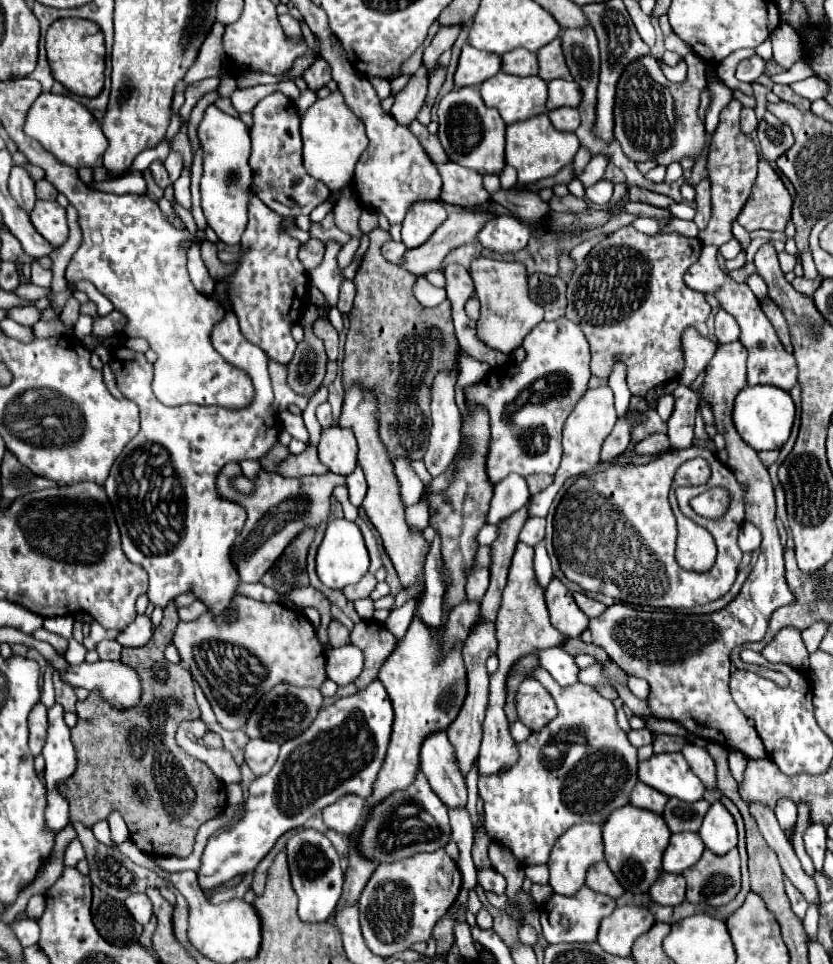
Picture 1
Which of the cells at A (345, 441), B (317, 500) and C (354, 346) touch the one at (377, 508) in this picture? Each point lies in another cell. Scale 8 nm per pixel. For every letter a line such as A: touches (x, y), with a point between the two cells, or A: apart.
A: touches (354, 438)
B: apart
C: touches (376, 416)

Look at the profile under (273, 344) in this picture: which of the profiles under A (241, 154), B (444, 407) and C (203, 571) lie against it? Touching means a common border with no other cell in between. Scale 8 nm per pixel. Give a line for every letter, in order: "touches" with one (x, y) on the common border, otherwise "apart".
A: touches (247, 219)
B: apart
C: touches (245, 336)

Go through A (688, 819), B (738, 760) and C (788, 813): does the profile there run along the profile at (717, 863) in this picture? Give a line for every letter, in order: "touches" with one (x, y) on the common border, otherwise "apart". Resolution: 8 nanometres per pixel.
A: apart
B: apart
C: apart

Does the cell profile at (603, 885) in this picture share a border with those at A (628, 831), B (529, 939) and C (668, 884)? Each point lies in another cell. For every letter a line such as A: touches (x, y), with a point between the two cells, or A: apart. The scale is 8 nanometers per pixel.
A: touches (614, 875)
B: apart
C: apart

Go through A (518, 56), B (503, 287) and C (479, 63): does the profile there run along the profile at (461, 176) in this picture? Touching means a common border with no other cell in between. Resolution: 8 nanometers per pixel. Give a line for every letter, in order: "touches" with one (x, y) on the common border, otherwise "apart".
A: apart
B: apart
C: apart

